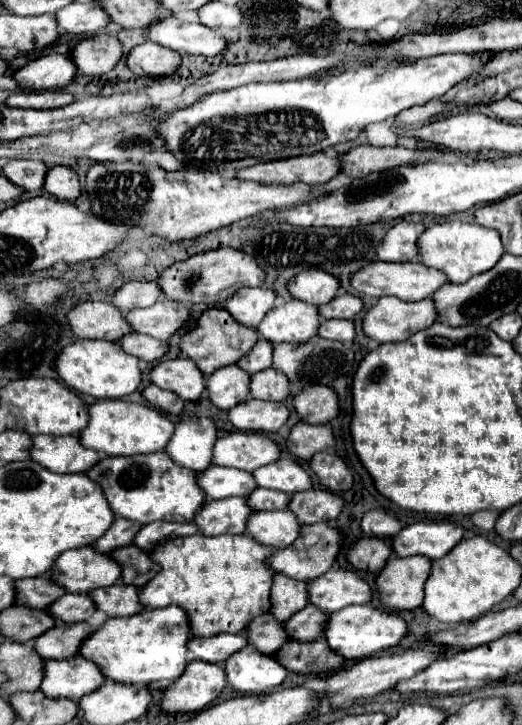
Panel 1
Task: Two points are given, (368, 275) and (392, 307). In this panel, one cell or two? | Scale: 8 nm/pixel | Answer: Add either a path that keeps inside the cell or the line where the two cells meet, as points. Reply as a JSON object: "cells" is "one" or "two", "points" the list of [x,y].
{"cells":"two","points":[[375,301],[385,296],[396,296],[397,298],[404,300],[405,302],[418,302],[424,300],[425,298],[431,297]]}

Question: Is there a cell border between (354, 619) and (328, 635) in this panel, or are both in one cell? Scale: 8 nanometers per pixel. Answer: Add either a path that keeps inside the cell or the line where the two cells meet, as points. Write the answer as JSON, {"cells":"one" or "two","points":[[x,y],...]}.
{"cells":"one","points":[[340,616]]}

